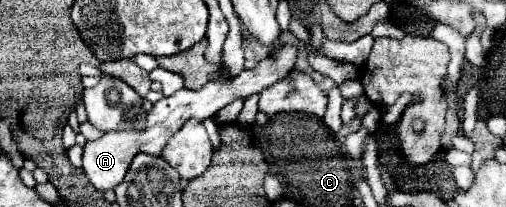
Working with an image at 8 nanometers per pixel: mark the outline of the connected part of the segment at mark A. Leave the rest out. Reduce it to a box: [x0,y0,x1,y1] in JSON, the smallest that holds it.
[82,46,296,190]

